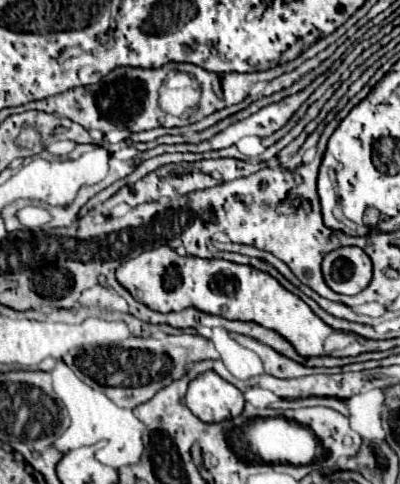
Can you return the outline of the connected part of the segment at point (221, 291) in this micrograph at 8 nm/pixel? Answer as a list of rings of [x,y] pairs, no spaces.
[[[161,246],[121,264],[117,268],[117,280],[135,300],[147,304],[155,312],[197,308],[207,314],[241,322],[257,322],[259,326],[277,330],[277,334],[281,334],[303,358],[323,356],[323,342],[333,332],[333,328],[315,316],[299,296],[285,290],[271,274],[245,264],[179,256],[173,248]]]

